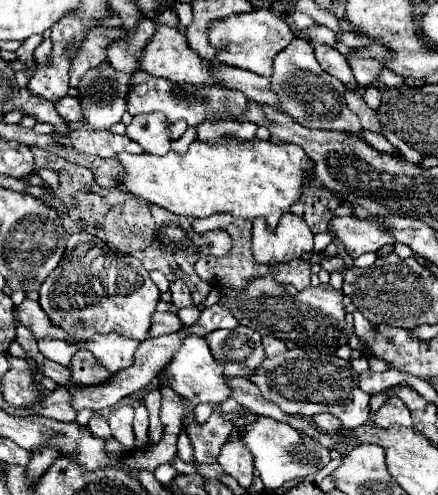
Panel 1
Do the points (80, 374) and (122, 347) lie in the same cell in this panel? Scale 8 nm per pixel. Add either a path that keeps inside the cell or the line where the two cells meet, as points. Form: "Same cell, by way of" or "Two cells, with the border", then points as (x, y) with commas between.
Two cells, with the border (82, 349), (90, 350), (95, 355), (95, 358), (98, 360), (98, 363), (102, 364), (102, 367), (105, 367), (106, 369), (113, 371), (114, 373)

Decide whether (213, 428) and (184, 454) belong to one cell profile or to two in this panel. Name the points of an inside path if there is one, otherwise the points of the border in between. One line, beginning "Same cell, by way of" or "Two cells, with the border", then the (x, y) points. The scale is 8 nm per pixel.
Two cells, with the border (184, 425), (186, 426), (187, 434), (191, 439), (191, 444), (194, 452), (194, 459)

